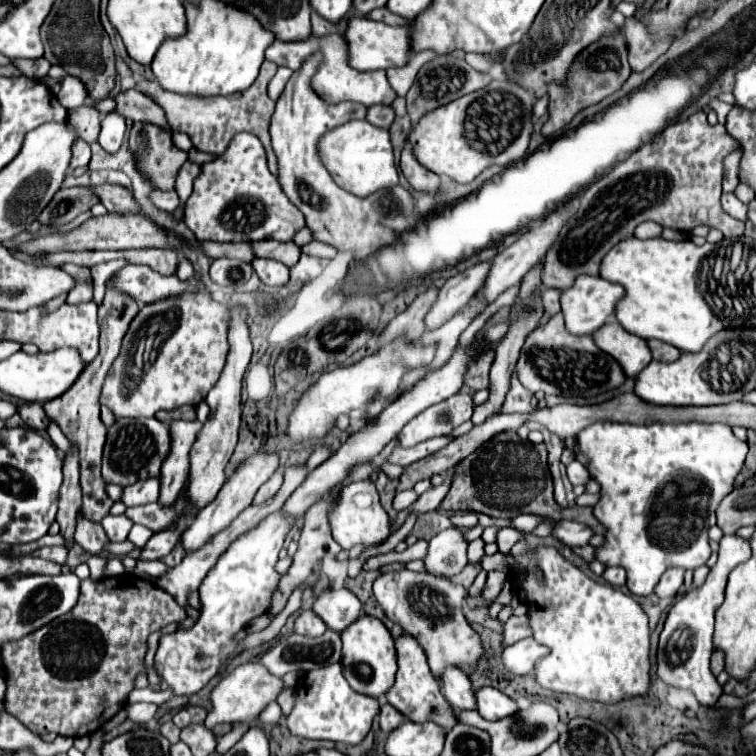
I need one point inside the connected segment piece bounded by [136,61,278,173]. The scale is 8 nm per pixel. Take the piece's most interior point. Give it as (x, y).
(210, 123)

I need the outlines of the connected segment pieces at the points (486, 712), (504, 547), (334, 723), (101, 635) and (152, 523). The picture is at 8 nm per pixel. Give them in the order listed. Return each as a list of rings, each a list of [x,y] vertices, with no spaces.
[[[482,687],[476,693],[476,701],[478,701],[478,713],[490,721],[498,721],[504,719],[504,715],[516,715],[520,711],[516,701],[512,701],[508,695],[504,695],[494,687]]]
[[[502,529],[500,533],[498,533],[498,547],[500,547],[500,553],[510,553],[510,549],[518,543],[518,541],[522,541],[524,539],[524,533],[522,531],[516,531],[516,529]]]
[[[326,665],[308,671],[296,683],[296,705],[288,715],[286,723],[292,735],[306,739],[328,739],[348,745],[358,745],[370,731],[374,717],[378,715],[378,699],[356,693],[342,675],[342,665]]]
[[[124,573],[100,581],[84,579],[78,603],[72,611],[68,611],[60,619],[54,619],[40,631],[26,635],[20,641],[2,645],[8,685],[4,699],[6,711],[20,723],[30,727],[30,731],[34,731],[36,735],[46,731],[64,737],[82,737],[96,733],[126,705],[136,677],[140,673],[148,673],[144,663],[148,651],[148,635],[186,617],[186,609],[178,607],[172,595],[166,595],[166,591],[162,591],[158,585],[140,579],[138,575]]]
[[[148,503],[144,507],[130,507],[126,509],[126,517],[132,523],[144,525],[150,531],[162,531],[162,527],[168,527],[174,523],[174,509],[172,507],[160,507],[158,503]]]

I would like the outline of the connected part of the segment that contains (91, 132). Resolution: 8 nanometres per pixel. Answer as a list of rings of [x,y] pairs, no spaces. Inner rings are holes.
[[[82,105],[76,109],[68,111],[68,123],[76,129],[76,133],[88,141],[94,143],[98,139],[100,133],[100,113],[90,107],[90,105]]]

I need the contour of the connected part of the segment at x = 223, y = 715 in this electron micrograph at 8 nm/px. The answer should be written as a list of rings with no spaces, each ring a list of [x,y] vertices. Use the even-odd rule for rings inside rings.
[[[258,661],[244,663],[244,665],[236,667],[230,675],[224,675],[218,681],[216,689],[212,691],[212,709],[208,711],[204,725],[208,729],[212,729],[218,723],[236,723],[236,721],[258,719],[258,715],[272,701],[276,701],[276,697],[282,693],[282,689],[284,689],[282,677],[276,677],[270,671],[266,671],[266,667],[262,667],[262,663],[258,663]]]

